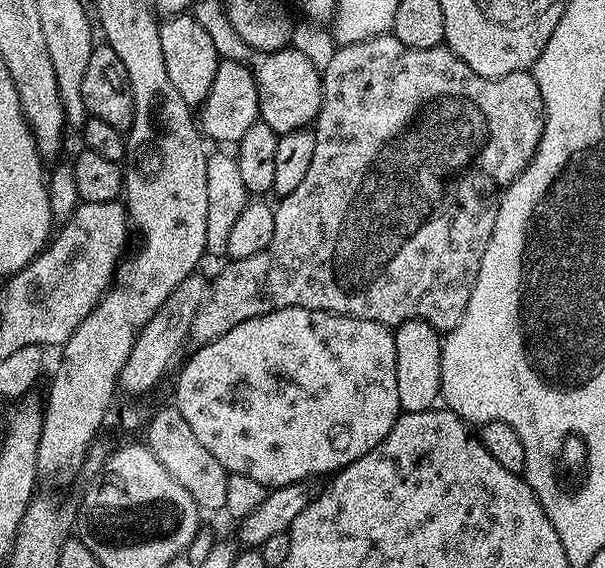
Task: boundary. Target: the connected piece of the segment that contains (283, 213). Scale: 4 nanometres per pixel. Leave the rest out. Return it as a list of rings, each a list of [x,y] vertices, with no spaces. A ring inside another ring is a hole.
[[[389,33],[337,46],[334,57],[330,57],[330,65],[326,65],[322,72],[322,78],[324,100],[314,124],[314,161],[310,161],[310,169],[306,169],[306,177],[299,183],[298,189],[275,204],[274,237],[270,245],[266,245],[262,253],[254,253],[254,257],[225,262],[216,280],[211,280],[208,297],[192,322],[190,339],[193,344],[209,343],[211,339],[222,337],[222,333],[230,333],[230,329],[234,329],[234,325],[242,325],[242,321],[287,307],[378,321],[389,329],[395,329],[411,319],[426,319],[431,327],[441,333],[454,330],[462,321],[462,313],[466,313],[466,301],[470,301],[470,293],[478,281],[478,269],[482,269],[486,245],[490,245],[492,240],[500,199],[504,196],[504,190],[523,173],[524,166],[532,160],[542,141],[544,102],[535,74],[526,70],[506,73],[506,77],[497,79],[482,77],[446,45],[434,49],[410,49],[410,45],[402,45],[402,41]]]

